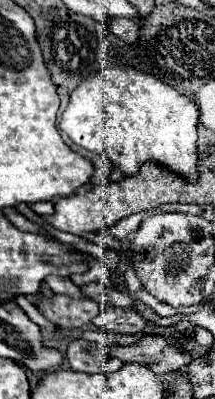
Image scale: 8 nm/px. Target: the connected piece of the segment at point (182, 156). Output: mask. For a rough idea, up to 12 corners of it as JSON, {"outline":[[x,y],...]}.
{"outline":[[108,65],[60,129],[124,175],[158,161],[196,179],[198,107]]}

